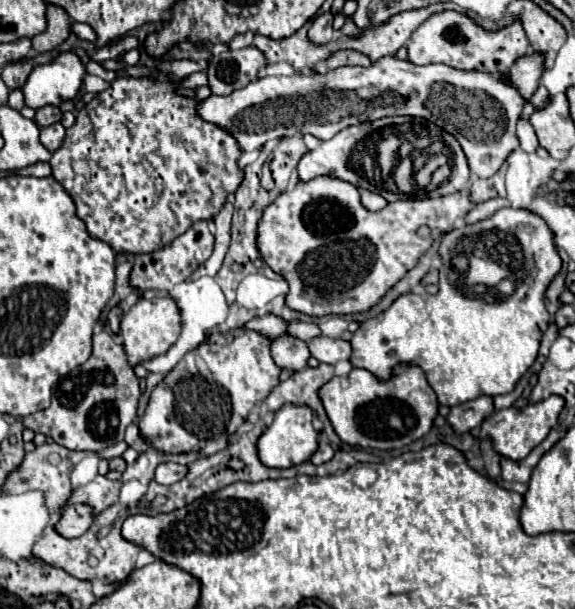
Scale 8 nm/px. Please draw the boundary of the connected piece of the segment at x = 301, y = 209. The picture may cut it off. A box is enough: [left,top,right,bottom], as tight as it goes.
[258,176,476,316]

